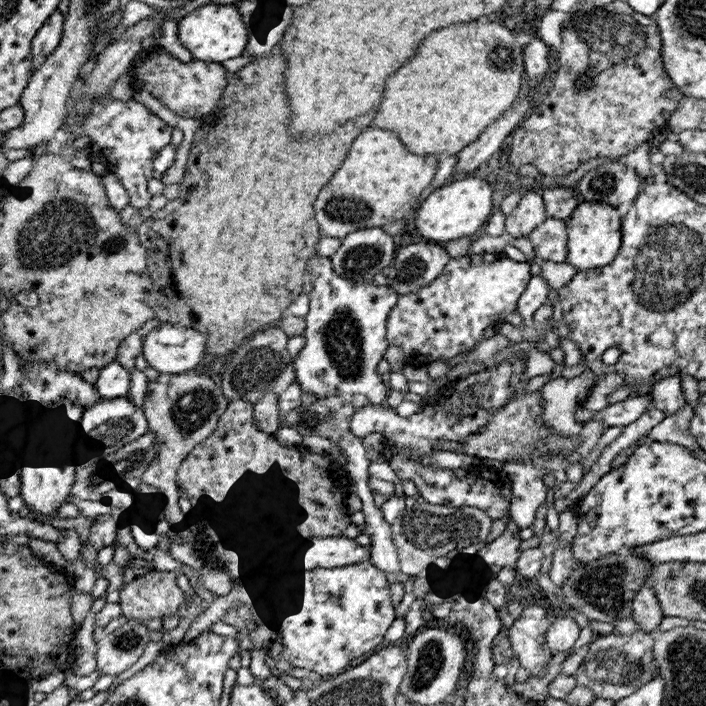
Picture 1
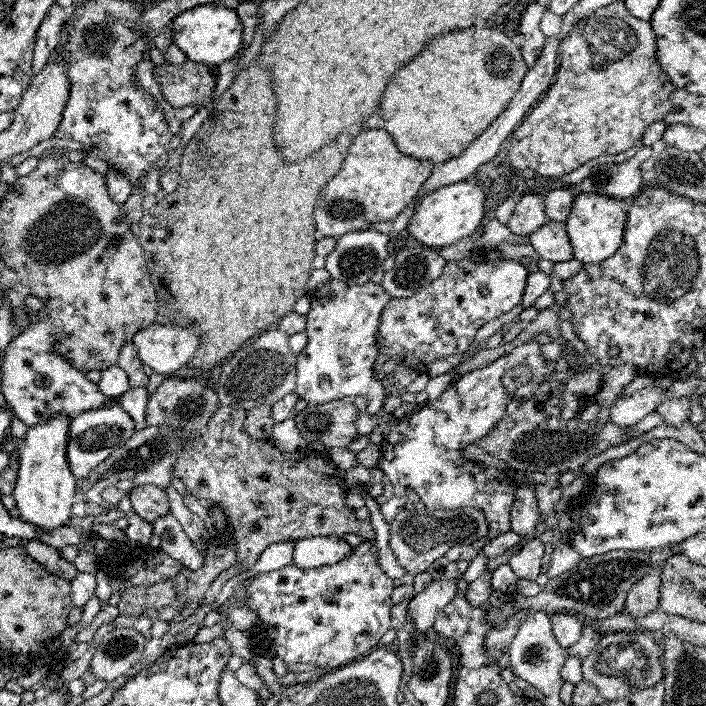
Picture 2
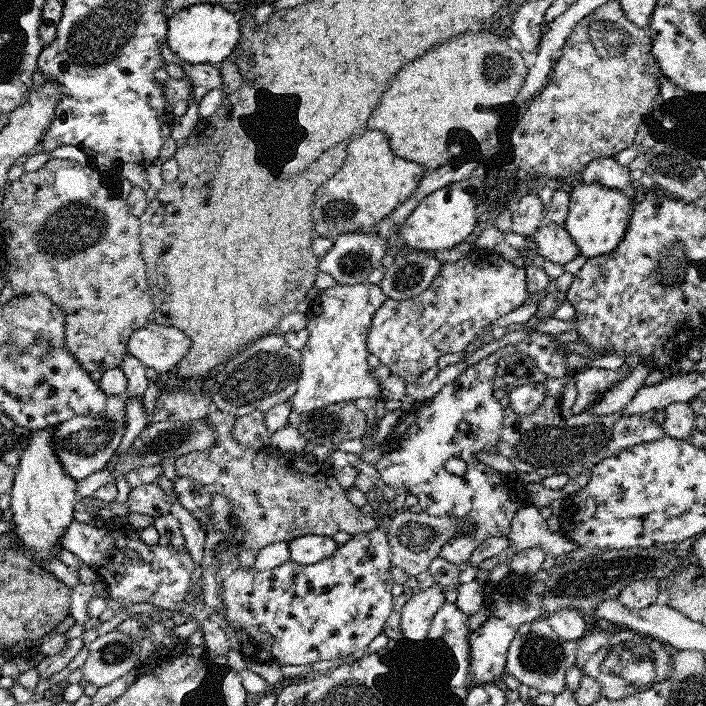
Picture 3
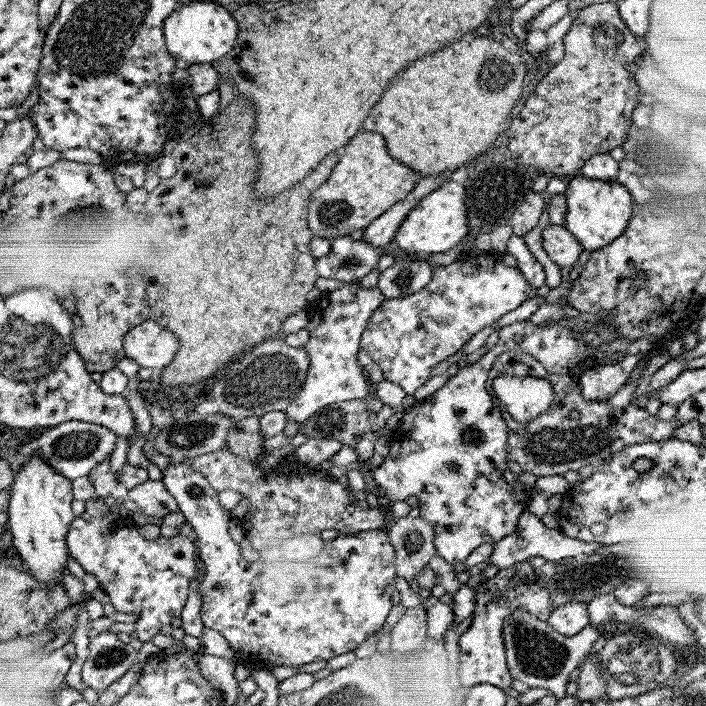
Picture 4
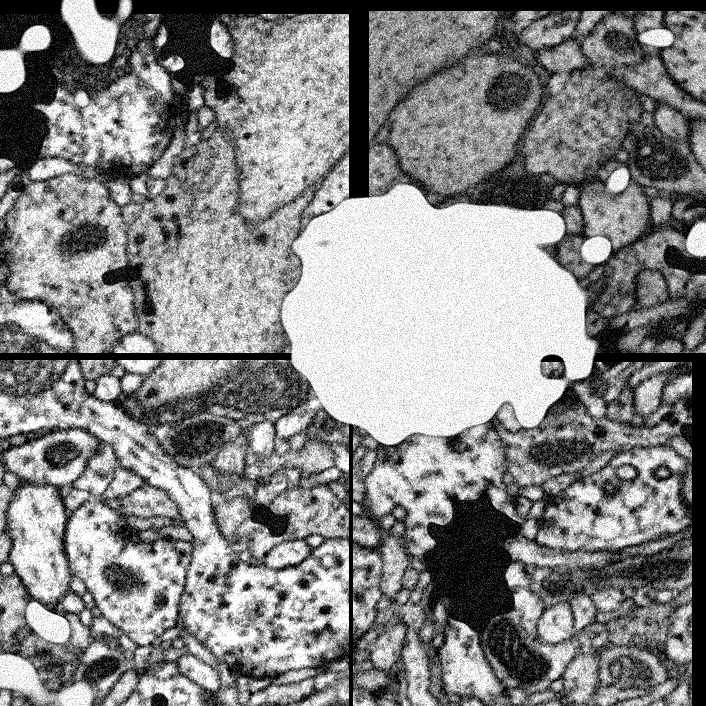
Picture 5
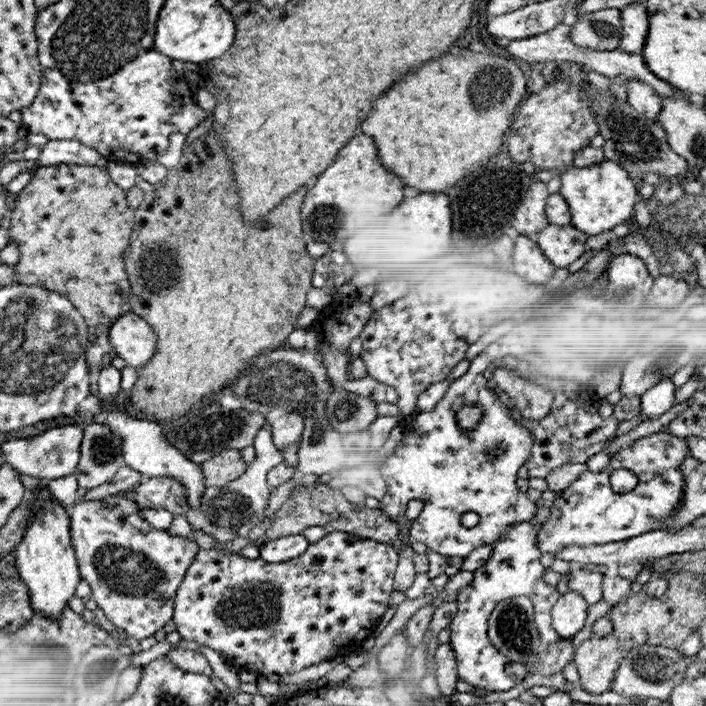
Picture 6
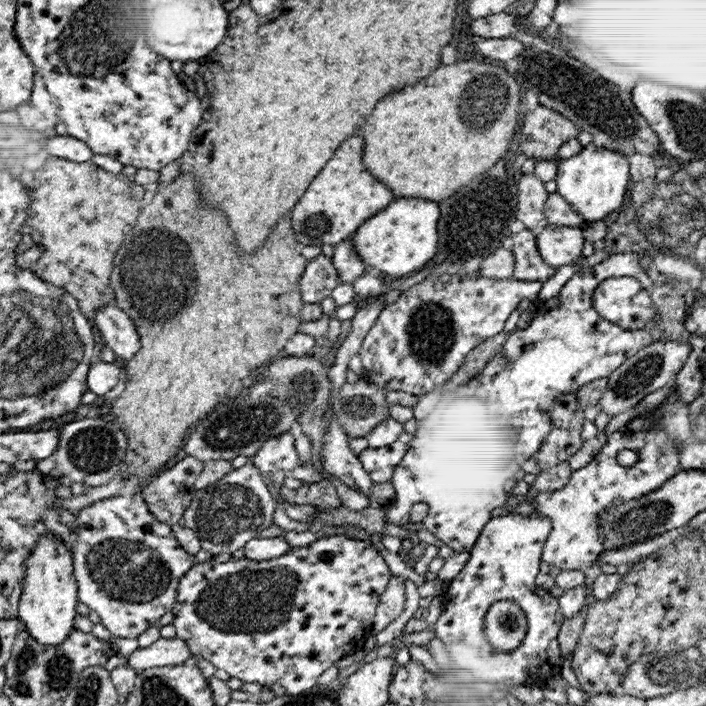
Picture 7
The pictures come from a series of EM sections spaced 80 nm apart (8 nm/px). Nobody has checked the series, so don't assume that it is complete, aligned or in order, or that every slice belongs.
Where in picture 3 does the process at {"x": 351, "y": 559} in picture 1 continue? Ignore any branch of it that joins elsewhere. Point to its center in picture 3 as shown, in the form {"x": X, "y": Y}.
{"x": 308, "y": 550}

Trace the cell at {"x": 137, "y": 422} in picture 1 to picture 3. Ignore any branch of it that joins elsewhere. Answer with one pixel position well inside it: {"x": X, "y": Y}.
{"x": 85, "y": 445}

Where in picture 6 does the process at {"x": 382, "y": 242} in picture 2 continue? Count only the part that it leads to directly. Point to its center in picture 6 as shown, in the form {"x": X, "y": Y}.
{"x": 334, "y": 269}

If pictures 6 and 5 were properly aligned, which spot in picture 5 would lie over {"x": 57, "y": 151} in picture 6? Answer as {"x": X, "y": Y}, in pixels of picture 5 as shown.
{"x": 52, "y": 165}

